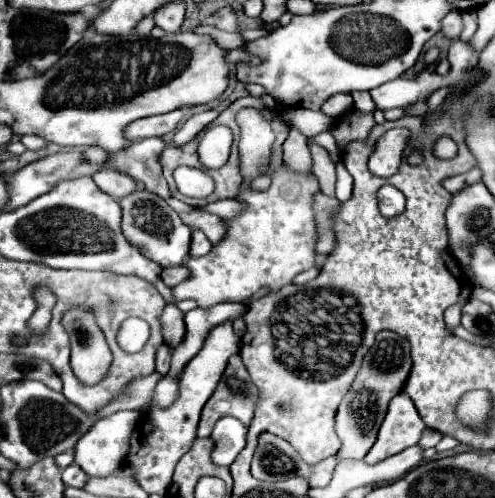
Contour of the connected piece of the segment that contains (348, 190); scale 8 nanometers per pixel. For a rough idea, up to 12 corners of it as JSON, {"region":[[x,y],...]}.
{"region":[[343,162],[336,164],[337,200],[347,202],[353,194],[353,178]]}

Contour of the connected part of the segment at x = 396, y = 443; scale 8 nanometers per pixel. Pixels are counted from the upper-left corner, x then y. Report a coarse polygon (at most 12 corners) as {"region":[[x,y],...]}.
{"region":[[405,392],[391,402],[377,442],[363,458],[377,464],[417,444],[425,422]]}

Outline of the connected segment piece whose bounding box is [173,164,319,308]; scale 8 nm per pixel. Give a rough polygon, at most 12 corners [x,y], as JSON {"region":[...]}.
{"region":[[281,164],[175,300],[279,290],[315,266],[319,182]]}

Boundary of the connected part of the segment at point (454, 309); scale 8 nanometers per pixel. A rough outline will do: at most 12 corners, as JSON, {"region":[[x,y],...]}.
{"region":[[461,304],[447,308],[445,326],[451,334],[461,320]]}

